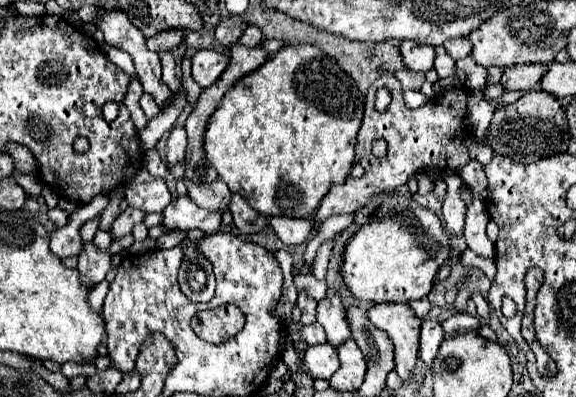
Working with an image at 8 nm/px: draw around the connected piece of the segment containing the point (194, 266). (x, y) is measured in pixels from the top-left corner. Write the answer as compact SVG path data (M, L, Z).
M186 235L180 243L184 251L184 259L178 273L178 283L182 293L192 301L210 301L214 297L214 267L212 263L198 251L200 237Z

